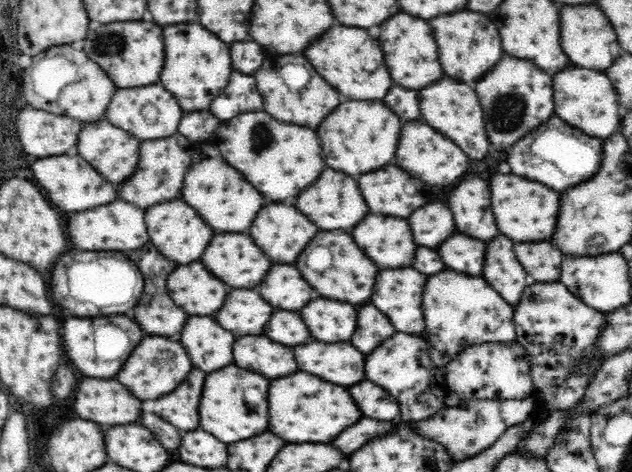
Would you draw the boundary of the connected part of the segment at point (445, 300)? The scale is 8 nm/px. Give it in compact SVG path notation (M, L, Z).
M445 269L439 275L429 277L429 287L425 287L427 333L421 336L431 342L434 363L446 367L469 347L483 343L502 343L503 346L515 343L515 311L516 307L503 299L487 279Z

